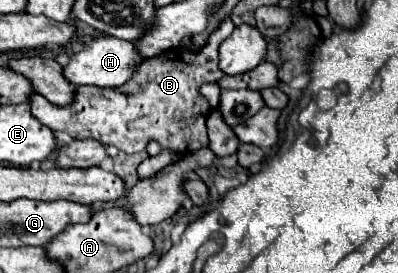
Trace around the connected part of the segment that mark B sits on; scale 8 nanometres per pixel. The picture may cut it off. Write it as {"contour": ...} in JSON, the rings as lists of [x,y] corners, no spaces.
{"contour":[[[226,18],[200,52],[176,48],[164,56],[142,60],[132,78],[120,88],[80,86],[74,90],[74,100],[66,106],[50,104],[44,96],[32,94],[28,100],[30,112],[40,124],[54,132],[62,130],[76,140],[92,138],[100,144],[112,144],[122,152],[140,152],[152,140],[182,156],[196,152],[198,148],[208,146],[206,118],[210,114],[208,102],[198,94],[198,86],[216,82],[224,76],[218,68],[218,42],[227,38],[234,28],[231,18]]]}

